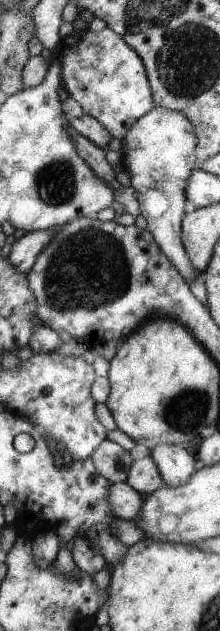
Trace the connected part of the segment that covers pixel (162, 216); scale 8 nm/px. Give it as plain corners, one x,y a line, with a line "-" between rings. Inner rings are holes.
155,105
148,113
145,113
138,121
133,123
121,142
124,146
124,149
120,151
122,153
122,164
124,170
130,176
133,188
137,191
140,211
142,211
144,217
147,217
149,223
147,229
155,234
160,247
168,254
172,263
185,278
200,277
200,273
191,262
191,257
188,255
183,242
183,221
189,210
187,201
188,180
191,173
196,169
199,144
199,134
196,133
196,126
183,111

